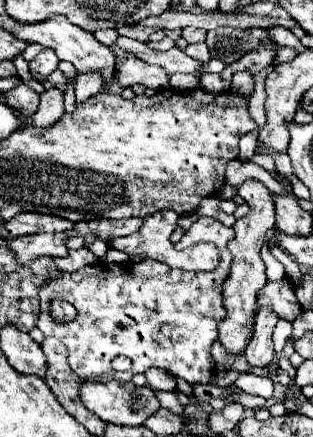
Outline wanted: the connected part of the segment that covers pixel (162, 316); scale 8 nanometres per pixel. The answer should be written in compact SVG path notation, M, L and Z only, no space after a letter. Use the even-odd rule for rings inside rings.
M203 216L175 244L181 248L197 242L215 244L221 252L221 262L213 272L185 272L169 268L159 260L143 260L139 264L93 264L75 272L61 272L57 280L49 280L39 290L41 312L37 328L67 346L69 366L81 378L119 378L119 372L111 368L111 360L115 356L127 356L133 362L131 372L145 372L151 366L159 366L185 378L189 384L207 384L211 378L211 344L217 340L219 320L225 318L221 286L229 274L231 254L227 252L227 242L233 236L233 228ZM55 298L67 300L77 308L73 322L65 326L53 324L49 302Z

